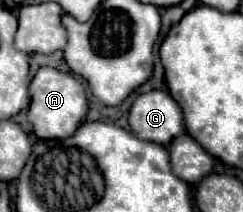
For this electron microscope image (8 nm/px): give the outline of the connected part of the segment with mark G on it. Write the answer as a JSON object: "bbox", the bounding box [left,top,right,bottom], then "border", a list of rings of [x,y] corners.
{"bbox":[129,91,183,145],"border":[[[167,91],[141,93],[129,111],[129,125],[143,141],[169,145],[183,133],[183,115]]]}

